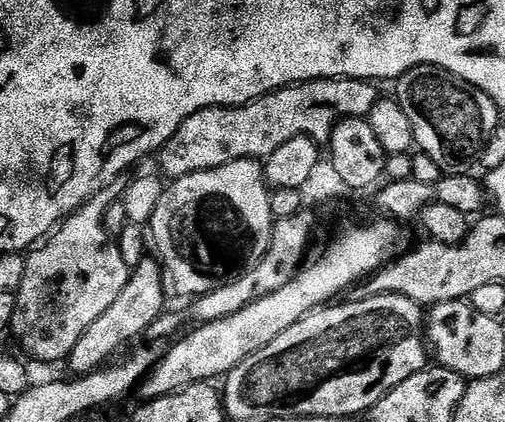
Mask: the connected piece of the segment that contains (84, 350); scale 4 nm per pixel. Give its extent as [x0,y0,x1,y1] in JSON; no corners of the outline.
[69,257,168,377]

